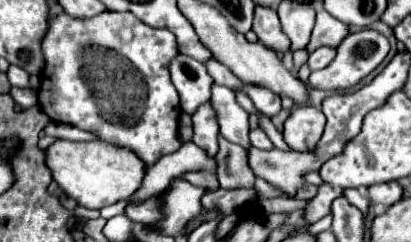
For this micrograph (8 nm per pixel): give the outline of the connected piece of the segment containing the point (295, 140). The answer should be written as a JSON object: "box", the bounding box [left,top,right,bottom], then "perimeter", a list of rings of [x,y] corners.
{"box":[285,106,325,152],"perimeter":[[[301,106],[293,108],[289,118],[285,120],[285,142],[295,152],[307,152],[315,150],[315,144],[319,142],[325,126],[325,116],[315,106]]]}

